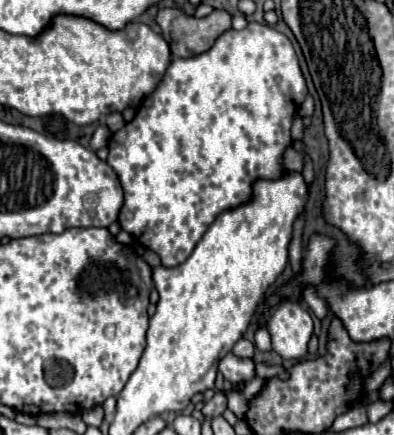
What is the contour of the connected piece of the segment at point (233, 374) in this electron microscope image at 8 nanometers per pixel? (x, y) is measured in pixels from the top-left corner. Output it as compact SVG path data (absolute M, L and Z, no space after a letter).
M228 352L220 364L218 370L222 372L222 376L230 382L230 384L238 384L238 382L248 382L248 378L254 376L254 362L248 358L238 358L232 352Z

